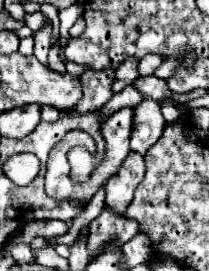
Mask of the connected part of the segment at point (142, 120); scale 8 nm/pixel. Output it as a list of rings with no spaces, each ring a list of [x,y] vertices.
[[[143,98],[143,102],[135,108],[137,116],[133,118],[133,136],[131,150],[145,154],[161,136],[165,118],[161,114],[161,106],[153,98]]]

